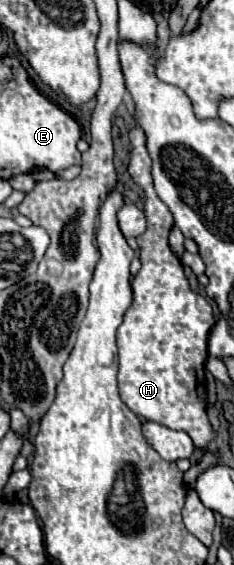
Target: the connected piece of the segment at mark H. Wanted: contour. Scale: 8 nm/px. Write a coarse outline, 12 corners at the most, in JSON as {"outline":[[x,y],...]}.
{"outline":[[133,128],[145,190],[141,270],[117,330],[119,394],[137,416],[215,438],[205,410],[215,318],[169,248],[173,216]]}

